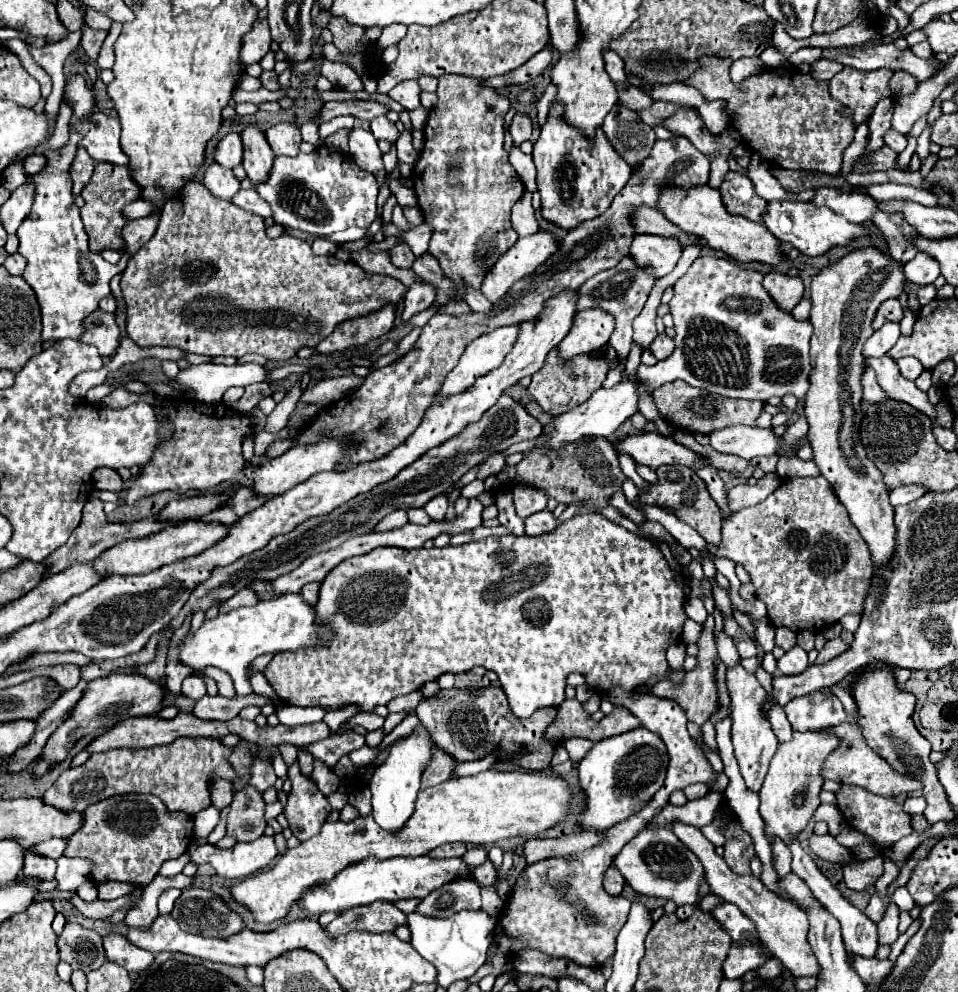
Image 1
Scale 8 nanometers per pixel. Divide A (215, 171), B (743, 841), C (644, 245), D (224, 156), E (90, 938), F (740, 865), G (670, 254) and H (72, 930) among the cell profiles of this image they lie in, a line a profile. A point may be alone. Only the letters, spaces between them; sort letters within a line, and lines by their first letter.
A
B F
C G
D
E H

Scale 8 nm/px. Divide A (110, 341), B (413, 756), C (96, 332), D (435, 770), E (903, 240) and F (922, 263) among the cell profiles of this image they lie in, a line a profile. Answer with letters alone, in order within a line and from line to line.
A C
B
D
E
F

